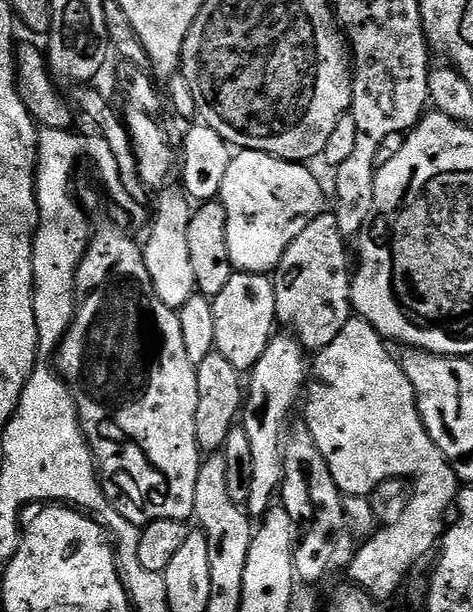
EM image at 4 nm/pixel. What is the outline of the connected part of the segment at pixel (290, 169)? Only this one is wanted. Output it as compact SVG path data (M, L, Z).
M238 150L231 165L227 165L227 178L219 202L227 215L227 249L231 249L231 261L238 271L250 271L260 275L272 272L283 257L287 245L307 229L316 215L322 214L321 183L309 172L308 166L288 163L267 153Z

